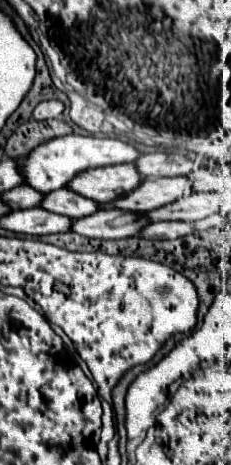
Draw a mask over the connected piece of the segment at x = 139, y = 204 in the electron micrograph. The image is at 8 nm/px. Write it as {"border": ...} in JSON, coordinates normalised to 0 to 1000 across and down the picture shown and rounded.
{"border":[[[619,378],[619,391],[602,404],[584,404],[550,426],[515,426],[515,430],[498,430],[498,439],[472,439],[472,443],[532,447],[532,452],[584,452],[610,460],[610,456],[654,456],[671,447],[723,443],[723,439],[792,426],[818,409],[827,409],[827,387],[810,378],[697,378],[697,383],[628,383]]]}

